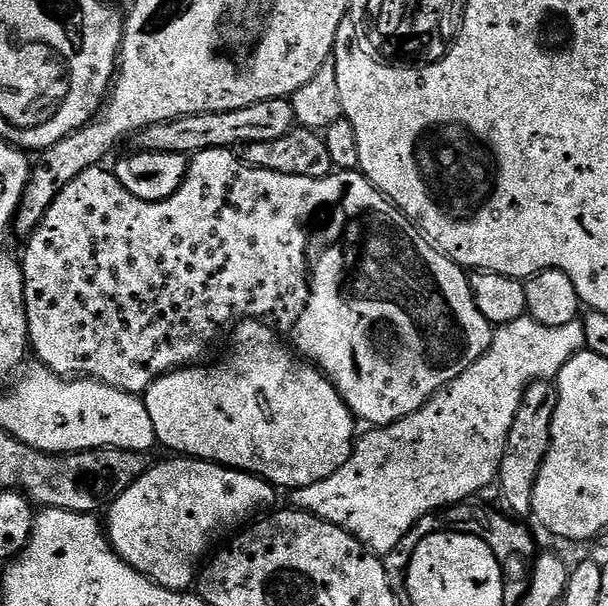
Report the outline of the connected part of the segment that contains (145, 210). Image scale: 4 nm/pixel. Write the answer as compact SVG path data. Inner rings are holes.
M221 147L220 149L208 149L196 153L189 160L186 176L180 189L159 203L149 203L148 201L140 201L140 197L132 197L132 193L128 193L128 189L124 189L124 185L120 185L120 181L114 175L113 170L107 169L105 166L89 167L84 173L80 173L80 177L76 177L76 181L72 181L64 187L60 197L56 197L56 201L52 203L52 209L48 209L48 213L44 215L44 221L40 223L33 233L29 236L30 244L26 247L26 252L21 252L20 262L22 264L22 276L24 277L24 305L26 306L26 316L28 317L28 333L30 334L30 347L38 354L37 362L41 366L48 368L55 375L63 377L89 377L98 379L104 385L112 385L116 389L126 391L130 395L141 396L153 383L156 382L161 375L167 375L169 371L177 371L179 367L193 367L201 364L202 359L210 351L210 346L217 341L222 335L222 330L233 328L235 324L244 319L257 319L258 322L266 324L268 327L274 328L283 340L303 360L309 361L313 366L317 367L323 375L329 379L330 383L340 393L340 397L348 405L348 409L355 417L355 420L362 419L371 428L393 427L401 419L406 419L410 415L415 415L424 404L430 402L442 388L448 386L452 381L456 381L456 377L460 377L460 373L464 373L470 368L475 361L482 358L487 351L490 350L490 342L494 339L494 331L492 324L484 317L484 313L480 313L480 309L476 309L476 301L472 301L472 289L470 288L470 280L467 272L459 267L457 263L452 262L447 255L442 254L437 247L434 247L426 238L422 236L421 231L415 227L414 222L403 215L385 195L381 195L370 182L366 180L366 176L357 170L339 170L337 173L326 175L322 179L313 179L312 177L292 177L284 173L272 173L268 169L256 169L249 167L247 163L243 163L241 158L231 148Z

